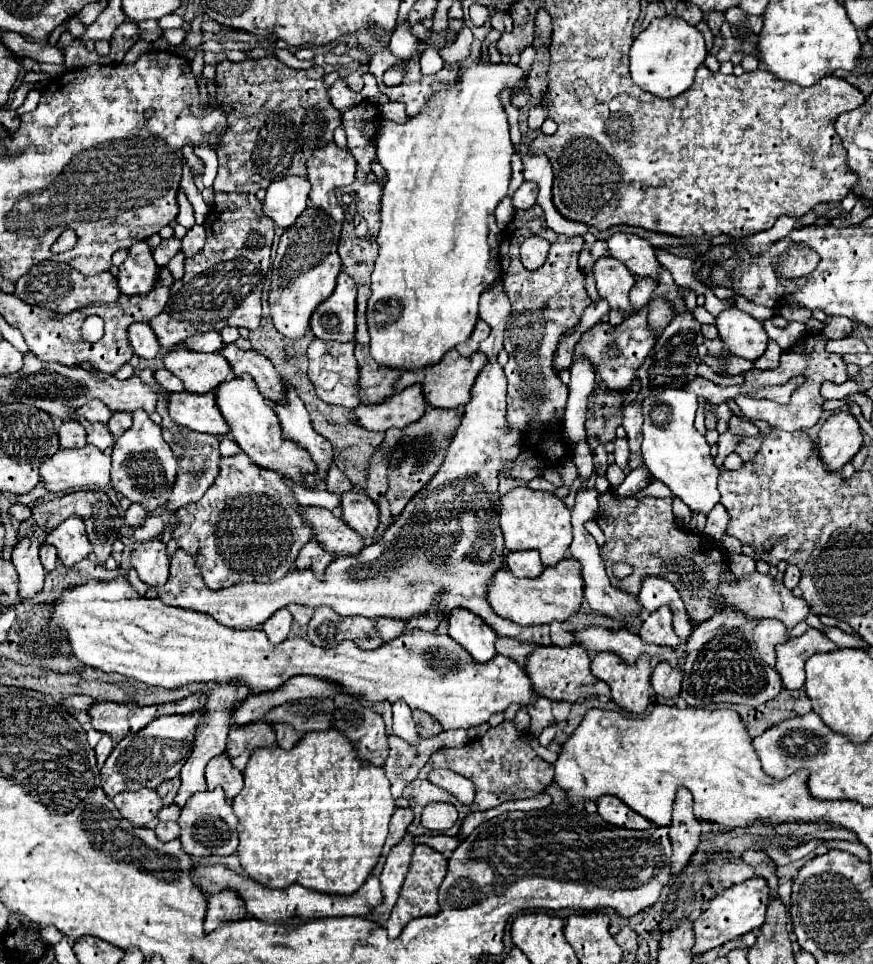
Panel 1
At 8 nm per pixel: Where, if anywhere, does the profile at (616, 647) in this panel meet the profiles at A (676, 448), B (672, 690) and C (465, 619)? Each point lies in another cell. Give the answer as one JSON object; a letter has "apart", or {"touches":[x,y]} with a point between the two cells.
{"A":"apart","B":{"touches":[671,664]},"C":"apart"}

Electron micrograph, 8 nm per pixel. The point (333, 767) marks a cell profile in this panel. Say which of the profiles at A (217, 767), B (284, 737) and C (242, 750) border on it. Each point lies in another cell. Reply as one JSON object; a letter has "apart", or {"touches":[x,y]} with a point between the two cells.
{"A":{"touches":[242,788]},"B":{"touches":[291,747]},"C":{"touches":[257,749]}}

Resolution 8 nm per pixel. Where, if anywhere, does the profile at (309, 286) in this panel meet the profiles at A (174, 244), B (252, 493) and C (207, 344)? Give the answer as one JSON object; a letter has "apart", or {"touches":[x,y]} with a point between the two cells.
{"A":"apart","B":"apart","C":"apart"}

